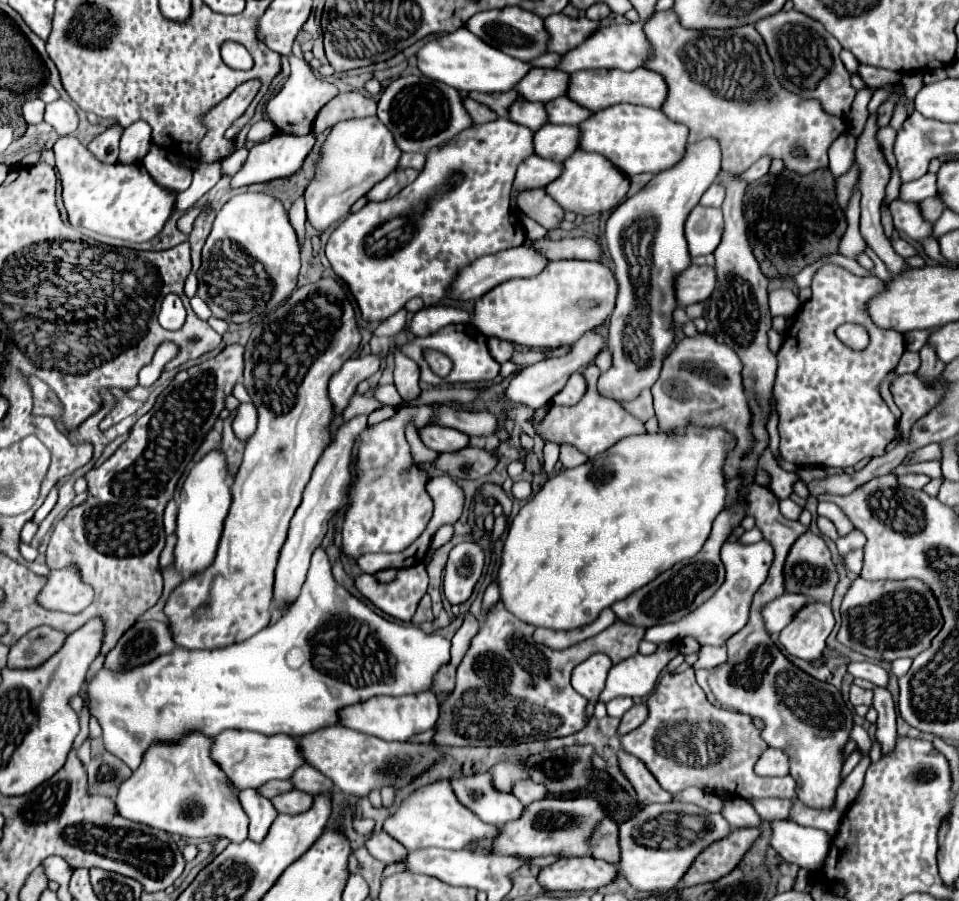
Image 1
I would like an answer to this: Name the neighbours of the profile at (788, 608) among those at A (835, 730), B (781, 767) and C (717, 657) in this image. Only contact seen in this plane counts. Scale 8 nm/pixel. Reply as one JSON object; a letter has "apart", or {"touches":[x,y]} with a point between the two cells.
{"A":{"touches":[762,615]},"B":"apart","C":"apart"}

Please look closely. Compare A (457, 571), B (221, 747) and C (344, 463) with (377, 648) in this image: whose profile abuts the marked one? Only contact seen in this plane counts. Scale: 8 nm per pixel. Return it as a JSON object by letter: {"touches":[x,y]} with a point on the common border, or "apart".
{"A":"apart","B":{"touches":[255,731]},"C":{"touches":[306,573]}}

